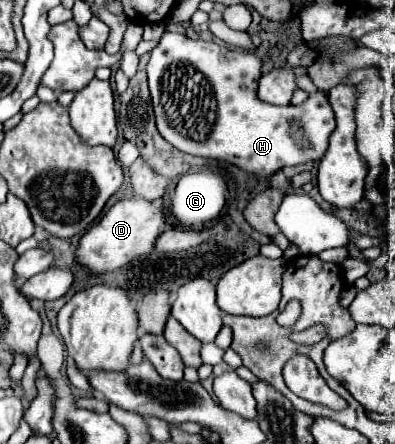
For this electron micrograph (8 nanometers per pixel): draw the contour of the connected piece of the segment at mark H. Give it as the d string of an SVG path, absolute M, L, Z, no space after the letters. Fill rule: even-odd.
M165 31L159 45L151 51L151 59L147 65L149 75L149 89L151 89L151 103L155 111L155 123L165 141L177 147L181 153L203 157L203 159L217 159L231 163L245 173L267 179L275 175L279 169L287 165L303 165L309 159L321 159L329 147L329 135L333 133L335 119L333 109L329 107L329 99L323 91L313 91L301 105L287 105L275 107L259 101L257 97L257 81L261 77L261 59L255 51L239 51L239 49L225 49L211 41L191 41L183 33ZM297 119L307 129L307 137L311 139L313 147L301 151L291 141L289 125Z

